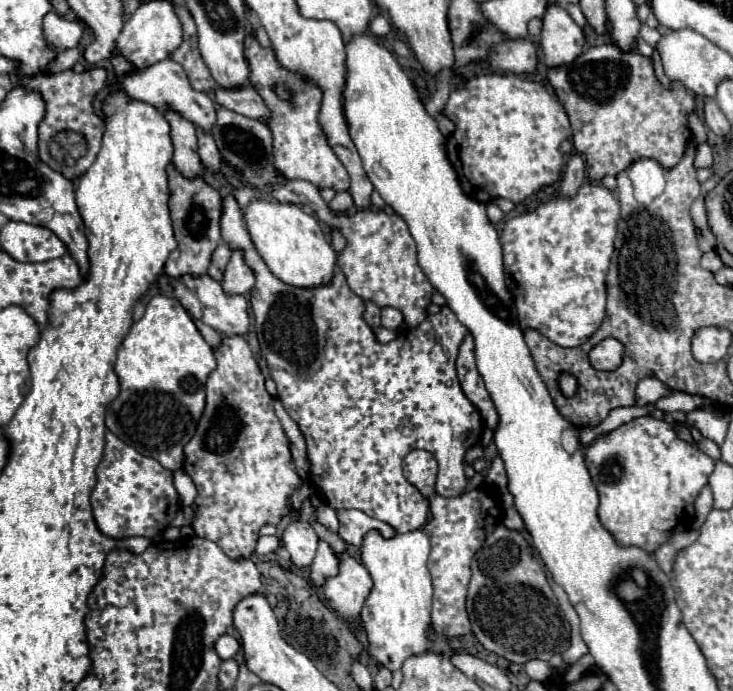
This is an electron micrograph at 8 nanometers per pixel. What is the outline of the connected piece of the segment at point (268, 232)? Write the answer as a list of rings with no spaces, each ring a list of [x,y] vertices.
[[[255,199],[243,211],[243,219],[247,219],[247,231],[257,253],[275,277],[297,287],[313,287],[329,281],[329,273],[337,267],[337,255],[313,215],[303,213],[301,207],[291,203]]]

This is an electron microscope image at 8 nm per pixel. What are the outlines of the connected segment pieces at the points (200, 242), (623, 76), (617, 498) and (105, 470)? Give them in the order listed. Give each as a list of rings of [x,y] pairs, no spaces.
[[[175,165],[167,167],[169,175],[169,211],[173,219],[173,229],[177,237],[177,249],[165,261],[165,275],[171,279],[181,279],[183,275],[205,275],[211,255],[221,241],[219,219],[221,219],[221,193],[209,187],[201,177],[187,179]]]
[[[607,43],[607,45],[597,45],[597,47],[591,47],[587,49],[585,53],[581,53],[573,63],[569,65],[559,65],[559,67],[549,67],[547,71],[547,81],[553,85],[559,101],[565,105],[565,111],[571,119],[571,127],[573,127],[573,143],[575,143],[575,149],[577,153],[585,155],[587,159],[587,173],[589,173],[589,179],[591,181],[601,181],[603,175],[617,175],[619,171],[623,171],[625,167],[629,167],[633,161],[637,159],[645,159],[645,157],[651,157],[651,159],[657,159],[665,169],[671,169],[673,165],[677,165],[677,161],[683,157],[685,153],[685,145],[687,141],[691,139],[691,129],[689,129],[689,123],[687,123],[687,113],[695,111],[695,101],[693,101],[693,95],[683,87],[683,85],[677,85],[673,83],[671,89],[663,89],[661,83],[657,81],[655,77],[655,71],[653,71],[653,65],[651,65],[651,59],[639,55],[639,53],[623,53],[621,49],[617,49],[615,45]]]
[[[637,417],[615,431],[609,431],[595,439],[585,451],[585,463],[591,473],[591,479],[599,493],[599,509],[597,515],[605,529],[617,537],[619,545],[637,545],[649,553],[653,553],[659,545],[663,545],[681,523],[687,521],[685,513],[691,501],[691,517],[693,517],[693,503],[701,489],[707,485],[709,475],[715,469],[715,459],[693,447],[691,443],[683,441],[673,423],[655,417]]]
[[[107,433],[103,459],[97,467],[97,485],[91,493],[91,507],[97,529],[103,535],[111,539],[153,539],[173,521],[179,511],[177,491],[173,487],[173,473],[161,467],[159,461],[143,457],[113,433]]]

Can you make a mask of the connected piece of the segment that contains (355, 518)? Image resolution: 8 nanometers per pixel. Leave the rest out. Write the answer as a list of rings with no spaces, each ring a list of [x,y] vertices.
[[[339,509],[337,519],[339,519],[339,537],[347,545],[355,545],[355,547],[361,547],[361,537],[369,529],[381,529],[383,537],[393,537],[393,533],[395,533],[395,529],[391,525],[387,525],[379,519],[373,519],[359,509]]]

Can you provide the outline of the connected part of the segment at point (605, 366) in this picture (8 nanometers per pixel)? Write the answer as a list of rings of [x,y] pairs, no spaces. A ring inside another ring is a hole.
[[[607,337],[589,351],[589,363],[597,371],[615,371],[623,361],[623,343]]]

